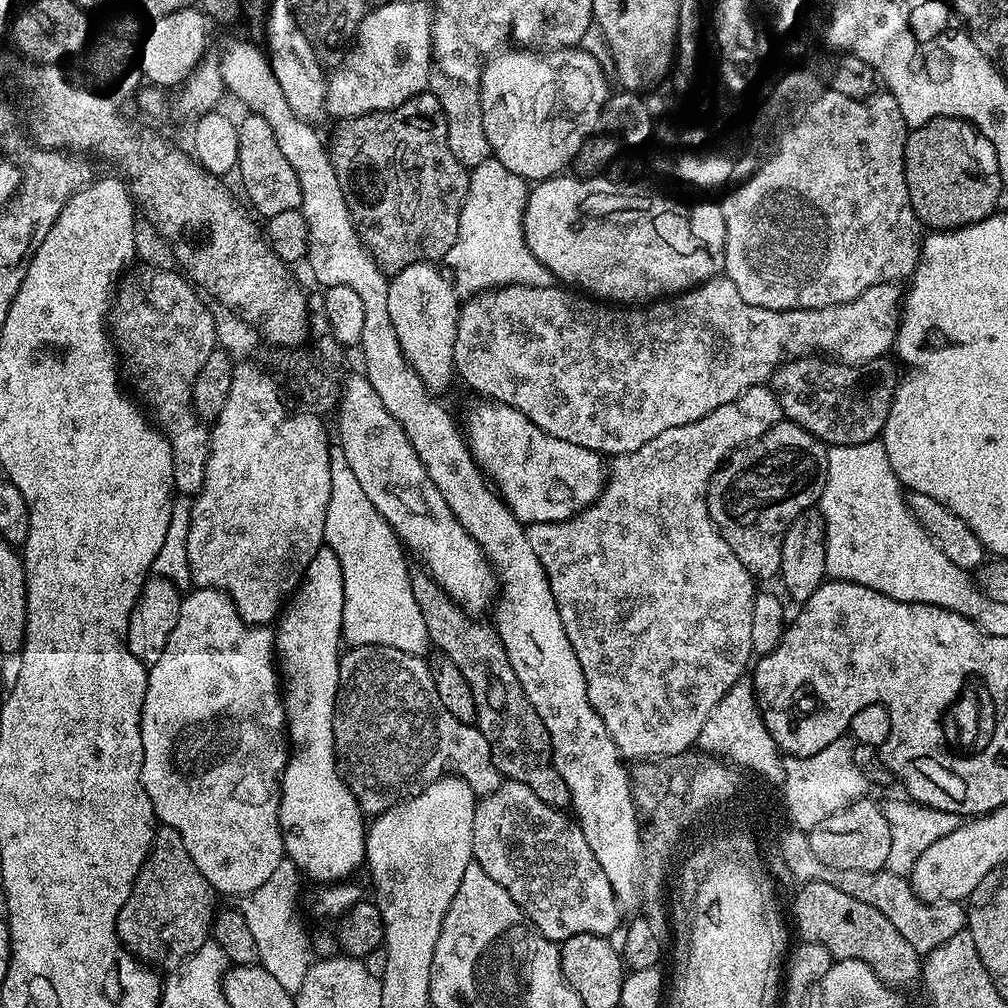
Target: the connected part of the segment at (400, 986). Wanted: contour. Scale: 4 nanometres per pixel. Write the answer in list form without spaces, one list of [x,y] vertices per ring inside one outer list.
[[[445,774],[432,784],[427,784],[417,796],[410,796],[407,800],[401,800],[393,808],[386,809],[381,816],[375,817],[367,825],[364,838],[364,858],[366,869],[372,875],[372,884],[376,887],[376,897],[374,903],[378,911],[382,914],[382,926],[384,927],[384,943],[382,947],[386,952],[386,972],[380,979],[382,994],[385,998],[392,996],[421,996],[427,997],[430,990],[430,966],[434,956],[434,946],[438,940],[440,926],[446,916],[446,910],[450,910],[450,902],[458,890],[458,882],[462,880],[462,874],[466,872],[466,866],[473,863],[472,859],[472,826],[474,824],[474,810],[478,803],[478,796],[472,793],[472,788],[467,779],[463,776]]]

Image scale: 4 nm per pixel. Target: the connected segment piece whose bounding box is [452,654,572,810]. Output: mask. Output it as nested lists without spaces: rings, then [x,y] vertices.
[[[458,654],[452,660],[469,683],[476,711],[474,723],[490,746],[497,773],[504,780],[530,786],[542,802],[567,809],[572,799],[566,790],[566,782],[562,782],[562,774],[558,774],[552,761],[548,731],[542,718],[538,718],[538,710],[534,710],[530,698],[526,698],[522,682],[518,682],[518,674],[514,674],[514,666],[510,666],[510,658],[503,654]]]

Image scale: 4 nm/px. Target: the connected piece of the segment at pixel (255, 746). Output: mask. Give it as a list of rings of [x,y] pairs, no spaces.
[[[197,588],[191,589],[192,593],[185,595],[180,602],[178,610],[178,622],[174,622],[174,630],[170,630],[170,642],[166,642],[166,650],[162,650],[162,658],[158,658],[158,662],[154,662],[148,668],[148,685],[146,686],[146,698],[142,702],[142,714],[140,715],[140,737],[142,738],[142,774],[140,781],[146,790],[146,794],[152,803],[152,811],[156,813],[156,819],[165,828],[173,828],[182,838],[182,846],[186,846],[186,854],[190,854],[190,858],[194,860],[194,866],[198,866],[198,870],[202,874],[202,878],[206,878],[206,882],[212,887],[213,893],[224,896],[233,896],[239,898],[250,894],[254,890],[258,890],[258,886],[262,886],[262,882],[266,882],[266,878],[270,878],[270,874],[274,874],[274,870],[278,868],[281,860],[285,859],[284,839],[282,838],[282,830],[280,829],[280,777],[284,775],[284,767],[288,761],[288,753],[290,745],[286,735],[286,721],[284,718],[284,697],[282,695],[282,681],[278,675],[278,661],[276,658],[276,637],[271,627],[263,624],[247,624],[238,614],[238,610],[234,606],[234,602],[225,592],[220,592],[217,588]]]

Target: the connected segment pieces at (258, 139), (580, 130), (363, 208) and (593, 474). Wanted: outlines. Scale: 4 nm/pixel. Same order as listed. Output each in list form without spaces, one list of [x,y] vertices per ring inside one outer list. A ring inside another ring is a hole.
[[[248,114],[245,117],[244,121],[241,119],[236,125],[238,162],[235,171],[240,172],[240,180],[244,183],[243,195],[251,211],[257,217],[269,218],[281,214],[284,210],[299,209],[302,202],[302,186],[298,186],[298,174],[294,174],[290,161],[278,146],[278,138],[274,138],[274,126],[270,126],[266,118],[255,114]]]
[[[580,46],[575,48],[557,48],[545,51],[543,55],[536,50],[512,50],[516,52],[504,52],[508,50],[500,50],[485,63],[484,73],[480,79],[480,101],[482,102],[482,126],[486,130],[486,142],[490,142],[494,159],[502,162],[502,166],[506,166],[506,170],[514,170],[514,174],[518,174],[523,180],[539,182],[549,180],[552,176],[561,175],[567,169],[564,167],[567,164],[569,167],[575,161],[578,150],[587,142],[588,137],[597,131],[600,123],[600,111],[605,102],[608,101],[610,87],[608,88],[608,80],[604,77],[603,66],[590,53],[583,52],[582,49],[583,47]]]
[[[425,90],[419,92],[414,98],[402,102],[402,106],[385,112],[371,112],[349,120],[341,120],[335,126],[337,128],[332,132],[332,140],[330,136],[330,155],[334,174],[338,174],[338,186],[342,186],[342,198],[346,198],[346,206],[350,210],[350,218],[354,222],[356,232],[360,235],[360,241],[363,242],[366,251],[375,258],[376,265],[385,274],[395,274],[411,264],[443,261],[458,238],[460,211],[468,193],[469,169],[462,167],[458,158],[454,158],[454,154],[450,154],[450,142],[446,134],[446,118],[442,110],[442,102],[438,102],[438,98],[432,92]]]
[[[480,398],[475,402],[477,404],[472,404],[468,408],[468,428],[466,424],[468,449],[472,452],[472,456],[477,464],[479,464],[480,471],[491,481],[500,499],[508,505],[508,509],[514,514],[514,518],[518,518],[521,524],[527,526],[529,524],[541,524],[542,522],[562,522],[563,520],[569,520],[572,516],[580,513],[583,508],[590,507],[598,499],[600,491],[604,489],[604,481],[606,479],[606,464],[602,459],[601,453],[586,450],[586,446],[574,446],[574,442],[562,442],[562,438],[554,438],[550,434],[538,430],[538,426],[534,426],[534,422],[530,422],[530,418],[526,418],[526,414],[522,414],[505,404],[499,404],[496,400]]]

